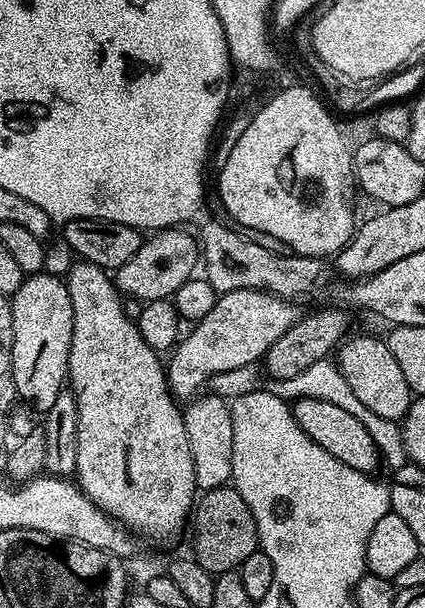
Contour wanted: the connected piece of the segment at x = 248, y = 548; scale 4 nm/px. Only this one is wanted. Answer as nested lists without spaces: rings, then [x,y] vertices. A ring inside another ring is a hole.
[[[229,484],[221,485],[217,489],[207,489],[197,498],[196,508],[192,513],[192,525],[193,521],[194,553],[192,552],[192,557],[200,563],[200,567],[204,567],[204,571],[215,575],[235,572],[238,566],[244,563],[244,559],[248,559],[248,555],[259,552],[256,519],[248,503],[244,503],[244,499]]]

